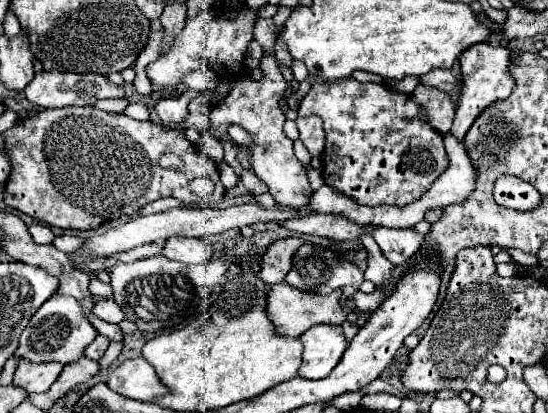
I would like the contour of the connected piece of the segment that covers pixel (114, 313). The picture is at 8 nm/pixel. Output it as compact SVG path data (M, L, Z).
M98 301L92 309L92 313L102 319L102 321L110 321L110 323L120 323L124 319L122 309L114 303L114 301Z

